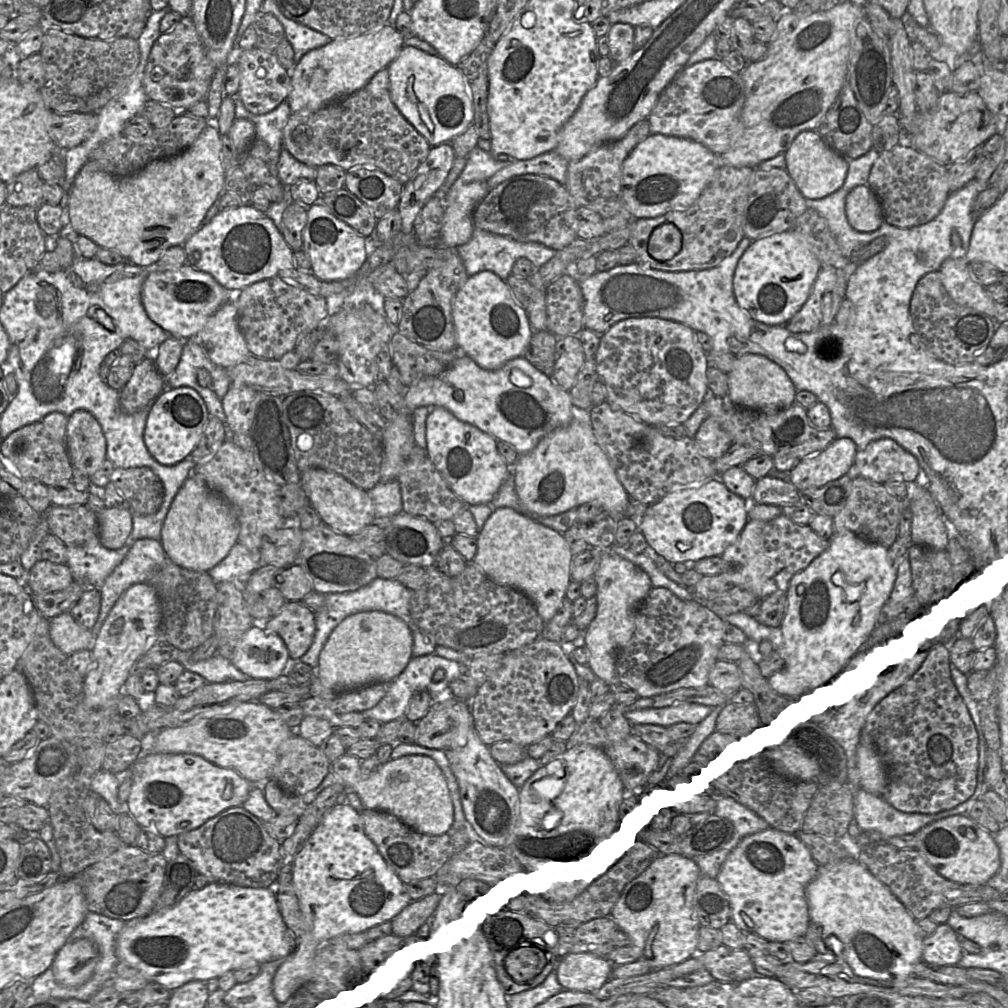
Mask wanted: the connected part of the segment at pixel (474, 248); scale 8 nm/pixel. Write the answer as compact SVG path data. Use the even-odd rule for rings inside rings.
M474 228L471 239L458 247L457 253L463 261L468 276L481 271L491 271L498 275L502 280L506 279L512 273L512 267L519 258L529 259L537 269L552 259L557 251L536 242L517 242L508 237L492 234L478 228Z

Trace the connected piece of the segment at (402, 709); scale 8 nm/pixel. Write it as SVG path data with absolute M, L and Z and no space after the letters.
M435 654L411 658L403 672L389 683L387 693L380 702L373 708L361 713L365 720L375 720L380 724L406 718L406 711L414 694L419 691L428 691L433 704L452 699L453 696L449 689L449 684L464 673L467 673L465 665Z

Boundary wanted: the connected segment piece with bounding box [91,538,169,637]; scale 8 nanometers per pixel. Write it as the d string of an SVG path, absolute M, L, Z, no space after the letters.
M143 538L131 543L122 562L100 587L101 608L98 619L91 629L95 637L121 595L133 584L148 583L168 560L159 540Z

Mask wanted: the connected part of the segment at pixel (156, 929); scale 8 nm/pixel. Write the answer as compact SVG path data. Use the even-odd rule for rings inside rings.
M211 883L202 889L193 889L180 902L167 910L153 911L144 917L126 922L117 938L116 951L119 961L126 962L139 970L149 982L156 982L174 991L190 981L207 981L211 978L220 978L241 968L263 965L272 960L285 959L296 947L296 939L284 923L273 888L250 888L228 883Z

